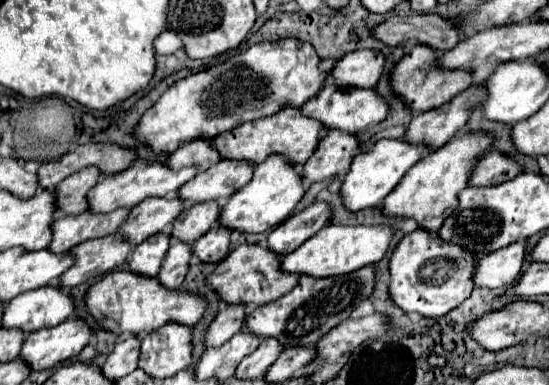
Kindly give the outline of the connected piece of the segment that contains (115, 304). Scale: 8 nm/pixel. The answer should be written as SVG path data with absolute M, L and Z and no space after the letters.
M126 270L110 272L102 276L98 282L94 282L86 292L84 304L86 304L86 312L100 324L100 328L116 336L124 336L124 334L140 336L142 332L154 332L162 328L162 324L168 324L170 320L184 326L194 326L198 324L206 308L202 296L182 290L178 292L168 290L158 282L158 278L146 278Z

